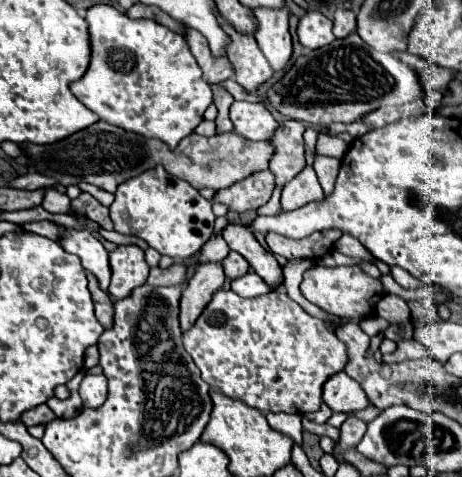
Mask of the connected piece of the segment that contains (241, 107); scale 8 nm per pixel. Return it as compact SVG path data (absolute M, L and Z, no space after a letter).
M233 102L229 114L235 126L235 134L247 140L269 140L269 136L273 136L273 130L277 128L277 120L263 104Z

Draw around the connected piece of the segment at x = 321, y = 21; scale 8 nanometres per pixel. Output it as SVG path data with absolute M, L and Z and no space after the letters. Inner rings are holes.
M309 10L299 22L297 36L305 48L321 48L335 40L331 28L333 22L325 14L321 14L319 10Z

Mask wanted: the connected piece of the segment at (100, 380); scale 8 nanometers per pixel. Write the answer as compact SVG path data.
M85 374L85 378L81 380L81 386L79 386L79 394L83 398L85 408L101 406L103 400L107 398L107 378L103 374L99 374L99 376Z

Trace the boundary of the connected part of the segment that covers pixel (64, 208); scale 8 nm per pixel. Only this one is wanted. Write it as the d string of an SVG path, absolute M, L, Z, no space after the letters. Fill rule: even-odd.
M51 188L45 192L45 198L43 198L43 208L47 212L53 212L53 214L61 214L61 212L69 212L71 214L71 200L67 194L59 192L57 188Z

